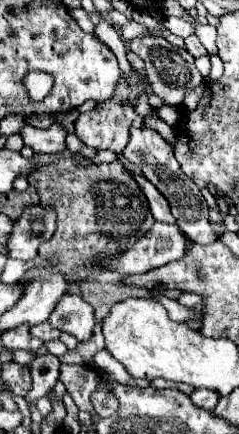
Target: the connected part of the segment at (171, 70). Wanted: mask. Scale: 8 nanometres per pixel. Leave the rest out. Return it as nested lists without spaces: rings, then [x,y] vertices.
[[[146,36],[146,38],[134,38],[128,42],[130,50],[134,54],[138,54],[144,64],[146,64],[146,80],[152,88],[152,92],[168,106],[182,106],[184,98],[188,92],[192,92],[196,86],[202,84],[202,74],[198,72],[196,64],[194,64],[194,56],[178,46],[172,46],[170,42],[166,42],[164,38],[156,38],[156,36]]]

